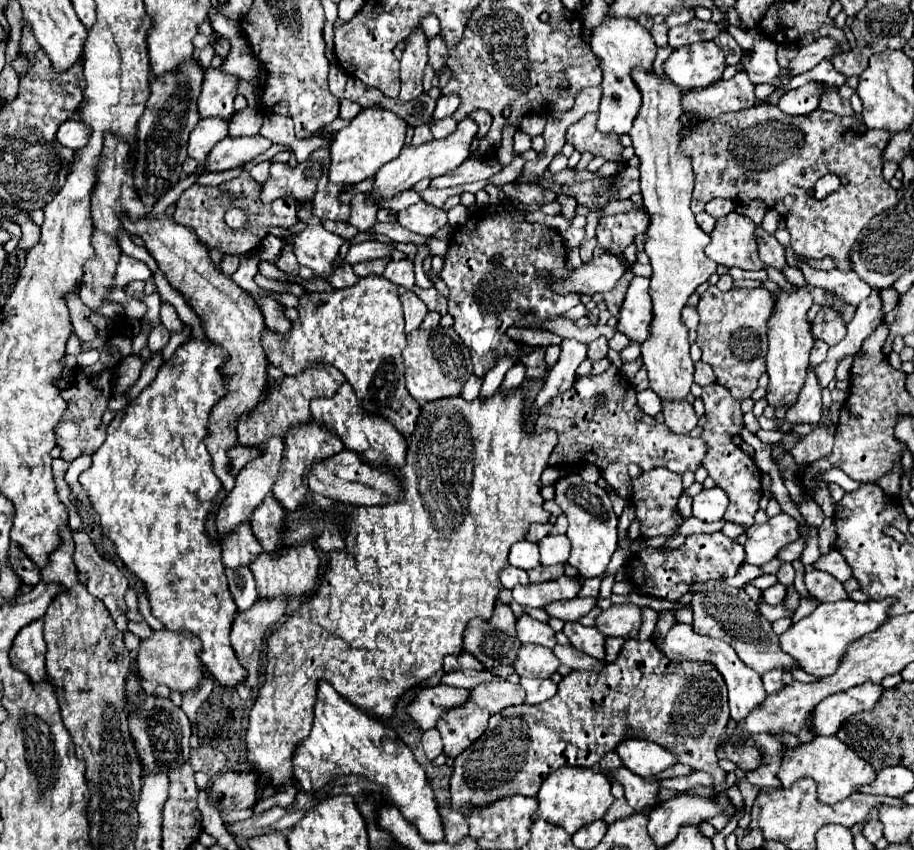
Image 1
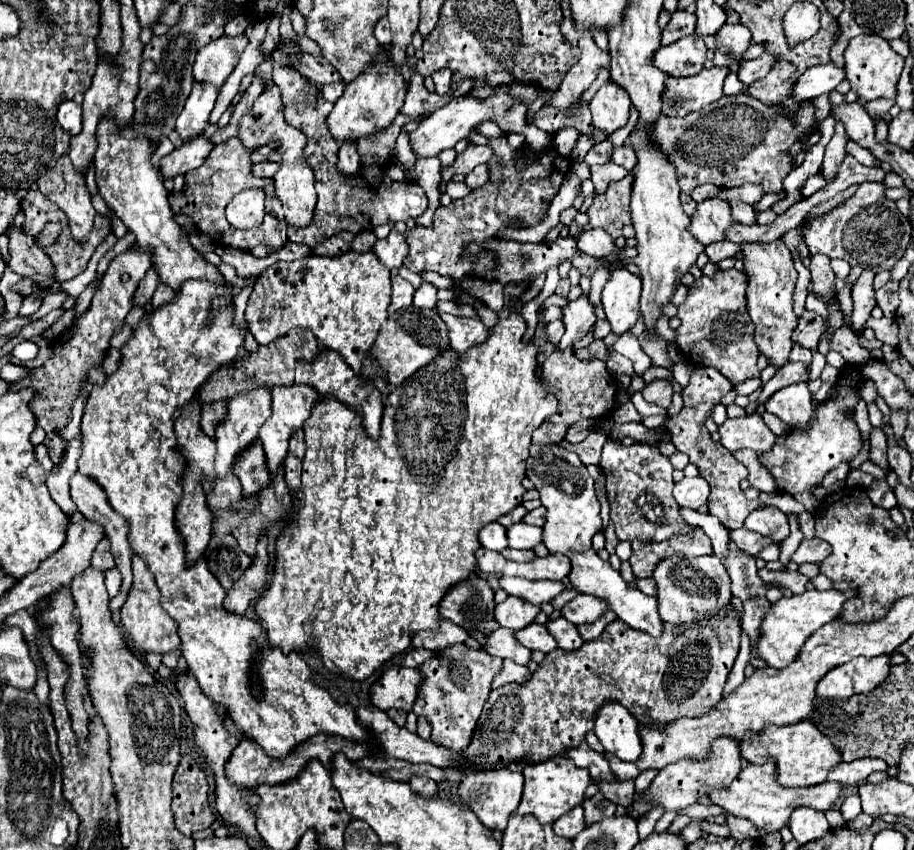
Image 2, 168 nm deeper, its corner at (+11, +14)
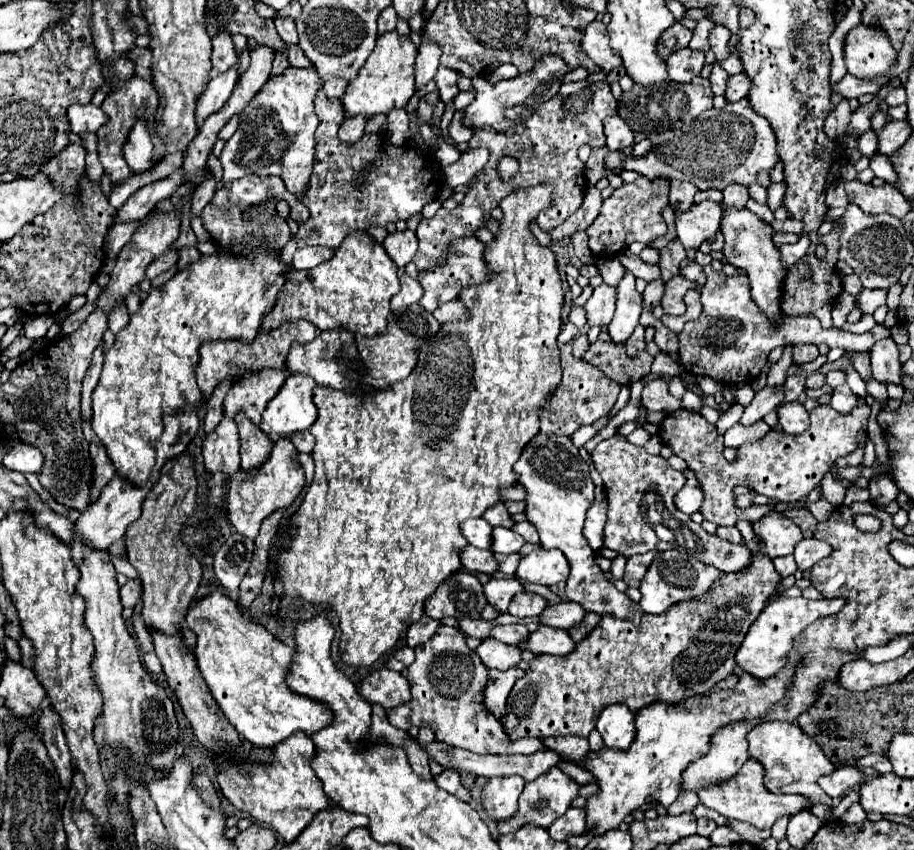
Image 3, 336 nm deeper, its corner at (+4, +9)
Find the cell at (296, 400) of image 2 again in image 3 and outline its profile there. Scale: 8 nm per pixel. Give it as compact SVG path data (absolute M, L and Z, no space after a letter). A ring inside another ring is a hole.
M290 374L280 392L268 402L260 428L276 442L280 436L290 436L296 430L306 430L316 422L316 406L312 402L314 378Z

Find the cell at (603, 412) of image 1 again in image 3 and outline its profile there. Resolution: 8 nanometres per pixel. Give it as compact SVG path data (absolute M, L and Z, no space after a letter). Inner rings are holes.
M570 344L560 346L560 362L562 362L562 380L560 386L552 392L552 398L544 404L544 410L540 412L540 432L544 434L564 434L572 436L580 426L594 424L596 420L604 418L610 408L614 406L620 384L606 378L600 370L588 366L584 360L578 360L572 356Z

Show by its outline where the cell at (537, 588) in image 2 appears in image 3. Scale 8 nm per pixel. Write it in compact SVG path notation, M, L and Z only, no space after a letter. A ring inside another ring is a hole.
M492 578L490 582L482 584L484 586L484 596L488 598L488 604L498 612L506 614L508 604L514 598L514 594L522 592L522 584L514 578Z

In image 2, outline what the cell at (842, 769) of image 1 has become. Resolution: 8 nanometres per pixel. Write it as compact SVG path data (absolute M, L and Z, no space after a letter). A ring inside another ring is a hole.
M801 721L797 725L781 727L776 725L765 726L761 733L745 734L745 739L741 741L741 757L747 759L749 763L763 763L763 755L773 755L777 761L777 781L783 787L809 787L809 785L819 785L827 781L827 773L841 763L841 753L829 743L829 737L817 729L811 721ZM755 741L755 743L753 743ZM761 745L767 747L761 747Z

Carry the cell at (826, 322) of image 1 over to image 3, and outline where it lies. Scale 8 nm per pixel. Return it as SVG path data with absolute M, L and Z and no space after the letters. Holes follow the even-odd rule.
M800 344L800 346L794 346L794 352L792 352L792 360L794 364L806 364L806 362L814 362L818 358L818 346L814 344Z

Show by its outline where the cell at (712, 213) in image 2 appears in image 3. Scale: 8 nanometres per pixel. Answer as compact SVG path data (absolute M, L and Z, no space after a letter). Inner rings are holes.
M706 200L694 204L692 210L686 210L684 214L674 212L676 238L682 242L686 250L698 250L706 238L714 236L720 230L720 220L722 220L720 204Z

